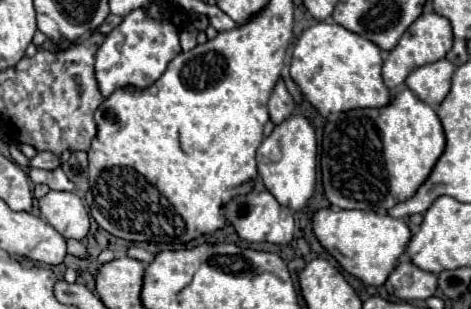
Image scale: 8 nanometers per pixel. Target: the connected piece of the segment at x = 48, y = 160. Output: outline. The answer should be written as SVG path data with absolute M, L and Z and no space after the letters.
M40 151L34 159L30 159L30 167L38 167L38 169L58 169L60 167L60 155L54 155L50 151Z

